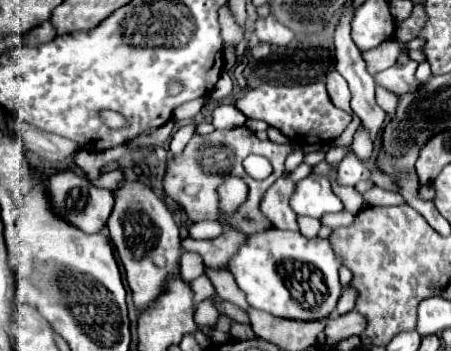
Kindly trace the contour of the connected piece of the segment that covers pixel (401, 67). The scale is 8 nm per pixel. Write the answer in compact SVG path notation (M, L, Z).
M402 50L396 64L390 66L388 70L376 74L374 80L376 80L376 84L382 84L384 88L394 92L396 96L402 96L406 92L414 92L420 86L414 80L416 68L418 68L418 64L408 56L408 50Z

